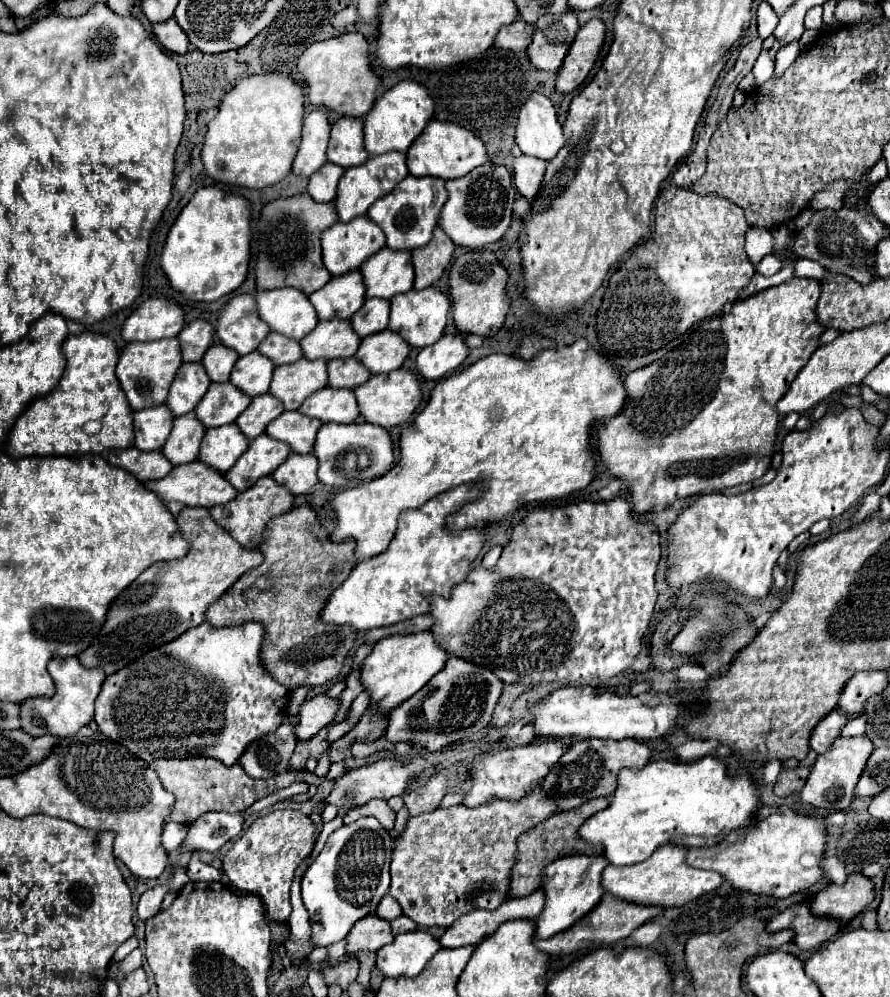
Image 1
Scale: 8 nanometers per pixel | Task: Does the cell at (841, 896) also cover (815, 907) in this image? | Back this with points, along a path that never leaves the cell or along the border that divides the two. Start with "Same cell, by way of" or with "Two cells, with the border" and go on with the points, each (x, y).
Same cell, by way of (834, 894)

